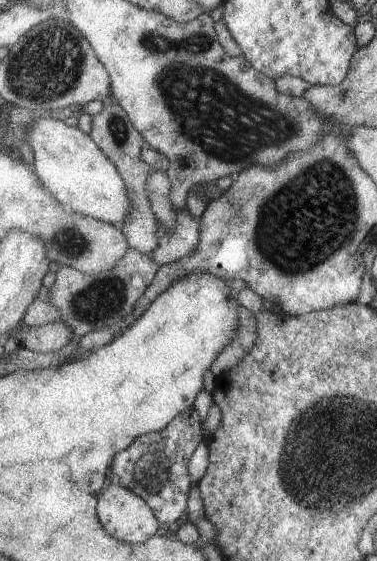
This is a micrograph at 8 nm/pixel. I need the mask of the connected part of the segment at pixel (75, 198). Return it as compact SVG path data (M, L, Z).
M42 119L32 129L30 143L34 147L34 171L40 175L44 187L70 211L116 225L118 229L124 229L132 221L134 199L130 197L126 177L92 135L86 135L78 127L68 127L58 119Z

